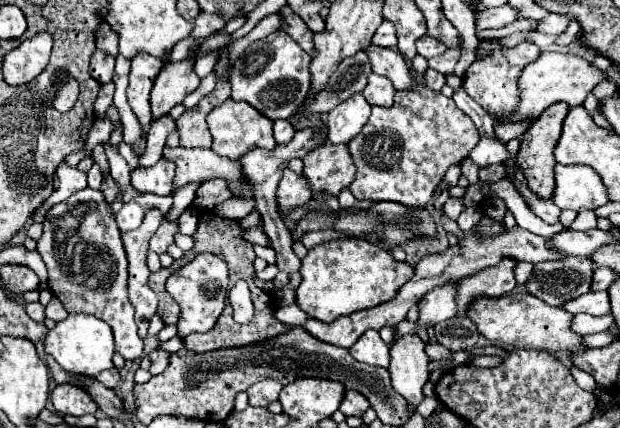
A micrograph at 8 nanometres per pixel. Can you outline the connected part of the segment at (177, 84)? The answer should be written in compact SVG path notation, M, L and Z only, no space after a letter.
M190 53L188 59L180 63L168 63L158 73L152 93L150 93L150 107L152 107L152 119L160 119L170 113L170 109L186 99L192 91L198 89L200 79L194 73L192 63L194 53Z

